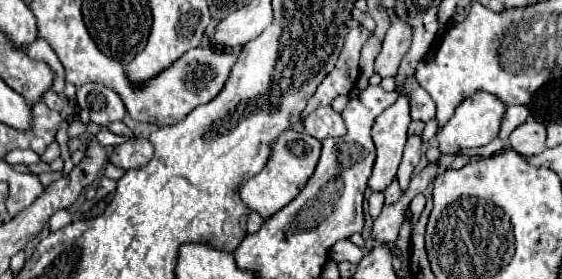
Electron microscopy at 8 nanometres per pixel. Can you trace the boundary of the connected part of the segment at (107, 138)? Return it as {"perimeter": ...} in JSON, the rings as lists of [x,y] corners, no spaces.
{"perimeter":[[[100,129],[97,134],[97,139],[104,146],[111,145],[115,147],[116,145],[124,143],[124,141],[127,141],[129,138],[124,135],[116,135],[109,130]]]}

